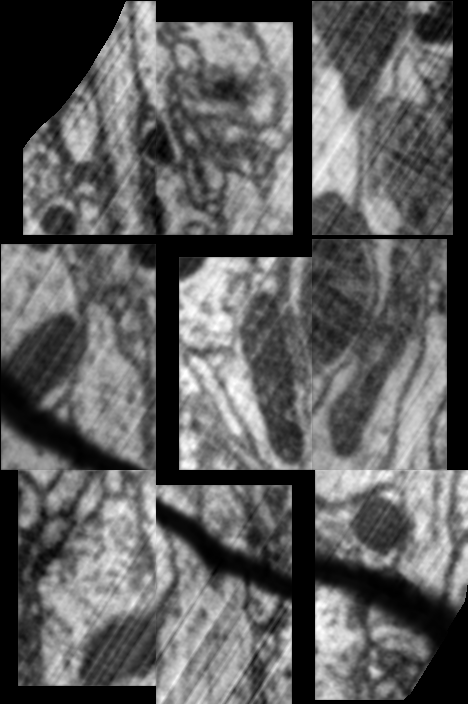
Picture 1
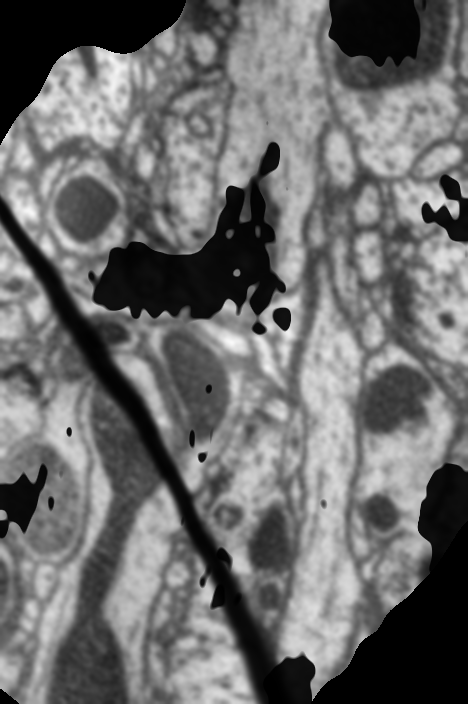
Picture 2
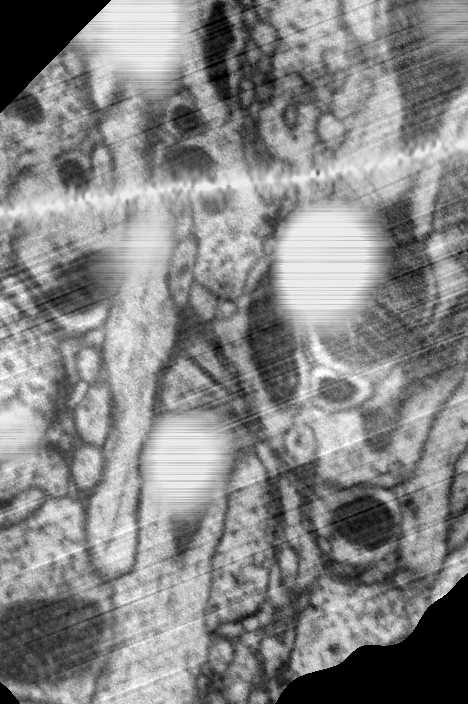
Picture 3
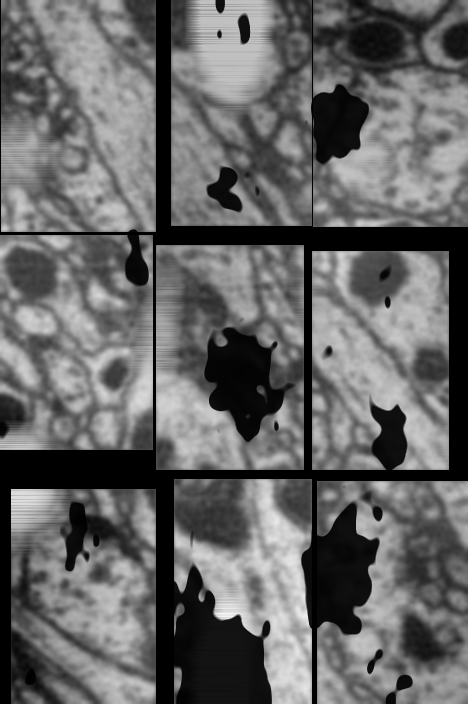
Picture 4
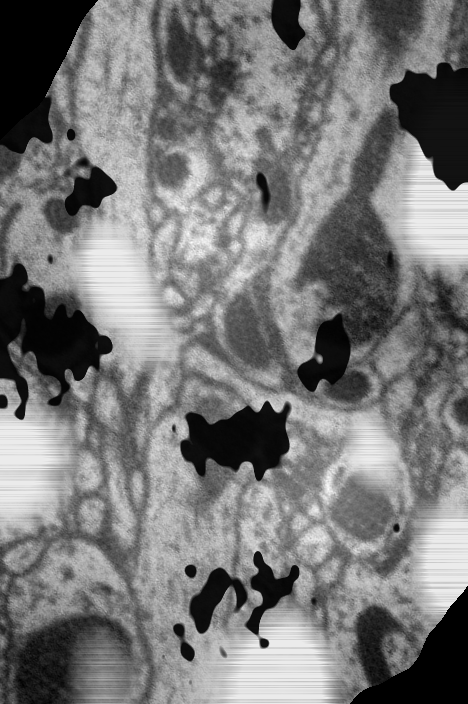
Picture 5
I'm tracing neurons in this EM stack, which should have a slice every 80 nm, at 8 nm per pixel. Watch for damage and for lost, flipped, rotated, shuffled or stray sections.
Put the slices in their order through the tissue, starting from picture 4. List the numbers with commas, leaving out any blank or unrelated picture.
4, 5, 2, 3, 1

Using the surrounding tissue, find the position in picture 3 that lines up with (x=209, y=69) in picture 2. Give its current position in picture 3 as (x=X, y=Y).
(x=220, y=637)

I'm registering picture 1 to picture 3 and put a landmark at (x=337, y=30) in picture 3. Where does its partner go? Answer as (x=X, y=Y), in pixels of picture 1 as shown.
(x=251, y=37)

